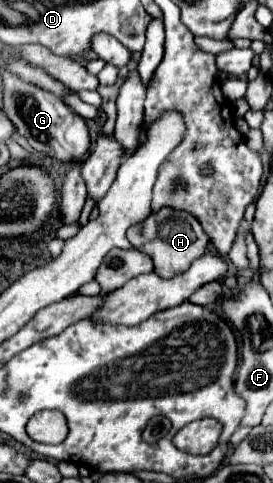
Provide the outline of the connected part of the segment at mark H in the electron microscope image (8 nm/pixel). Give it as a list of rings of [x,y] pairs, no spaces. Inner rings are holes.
[[[161,208],[157,212],[151,212],[141,224],[133,224],[129,228],[127,236],[129,236],[129,242],[137,250],[151,256],[151,260],[155,264],[155,272],[161,278],[173,278],[173,276],[189,270],[193,260],[203,256],[205,248],[209,244],[209,236],[203,232],[199,220],[193,214],[189,214],[185,210],[175,210],[175,208]]]

